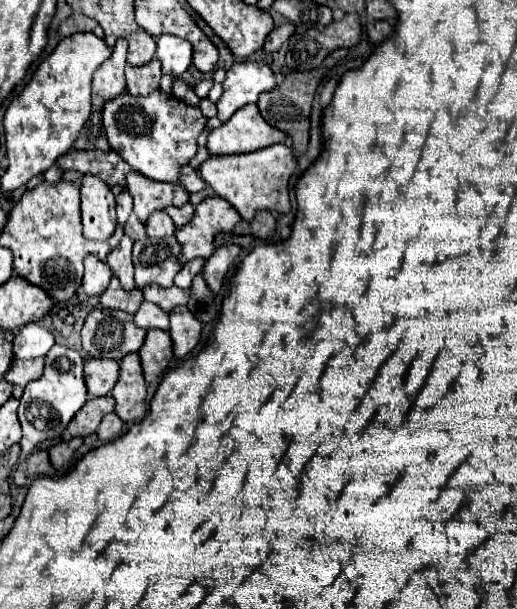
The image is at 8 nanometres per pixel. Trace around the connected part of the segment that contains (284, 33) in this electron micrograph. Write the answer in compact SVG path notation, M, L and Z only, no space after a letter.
M284 23L284 25L276 27L276 29L266 37L264 49L266 49L266 51L278 51L278 49L282 47L282 43L286 43L292 35L294 35L294 25Z

